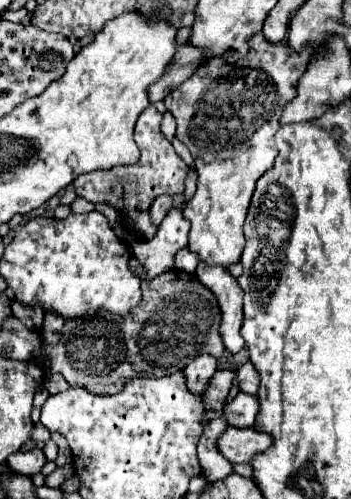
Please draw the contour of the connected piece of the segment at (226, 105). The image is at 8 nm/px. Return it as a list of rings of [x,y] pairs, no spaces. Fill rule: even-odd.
[[[259,33],[251,37],[249,53],[235,65],[227,65],[223,57],[215,57],[203,63],[185,83],[181,83],[163,99],[167,111],[177,121],[175,137],[189,147],[199,173],[197,191],[183,209],[183,217],[191,223],[189,249],[199,255],[199,261],[227,269],[231,263],[241,259],[241,251],[245,247],[243,223],[255,183],[273,167],[277,157],[275,133],[279,129],[279,115],[283,113],[283,107],[295,99],[297,81],[305,73],[307,65],[307,55],[295,55],[295,51],[283,43],[267,43]]]

